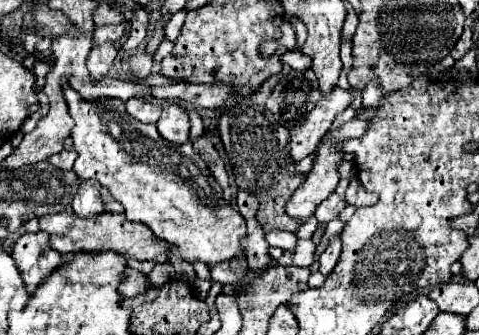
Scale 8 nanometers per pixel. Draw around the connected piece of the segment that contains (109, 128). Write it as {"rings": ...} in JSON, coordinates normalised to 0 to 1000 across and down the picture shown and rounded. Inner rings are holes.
{"rings":[[[132,254],[132,266],[144,337],[157,361],[157,379],[148,385],[148,415],[157,451],[165,457],[152,510],[169,534],[198,534],[215,558],[223,558],[232,588],[261,618],[261,648],[269,660],[294,660],[315,678],[315,690],[332,713],[340,707],[344,719],[365,731],[374,761],[395,785],[420,779],[432,797],[449,797],[466,779],[491,773],[507,749],[503,719],[516,701],[511,660],[503,636],[466,594],[466,564],[457,558],[415,457],[407,457],[399,421],[382,433],[344,421],[328,397],[324,373],[299,373],[294,361],[269,349],[261,337],[261,307],[248,296],[207,296],[182,307],[144,254]]]}

